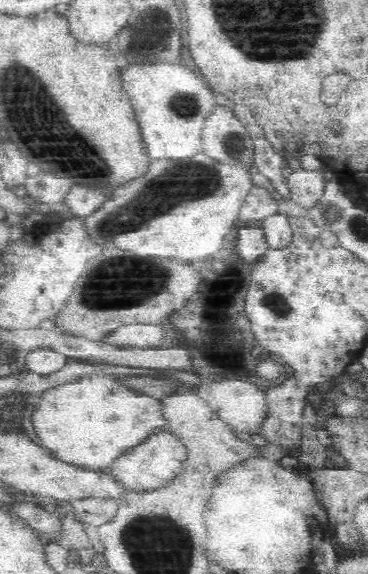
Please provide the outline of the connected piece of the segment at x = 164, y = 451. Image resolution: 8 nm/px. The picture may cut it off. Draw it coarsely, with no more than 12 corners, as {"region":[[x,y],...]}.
{"region":[[164,431],[111,464],[133,492],[183,475],[187,446]]}

